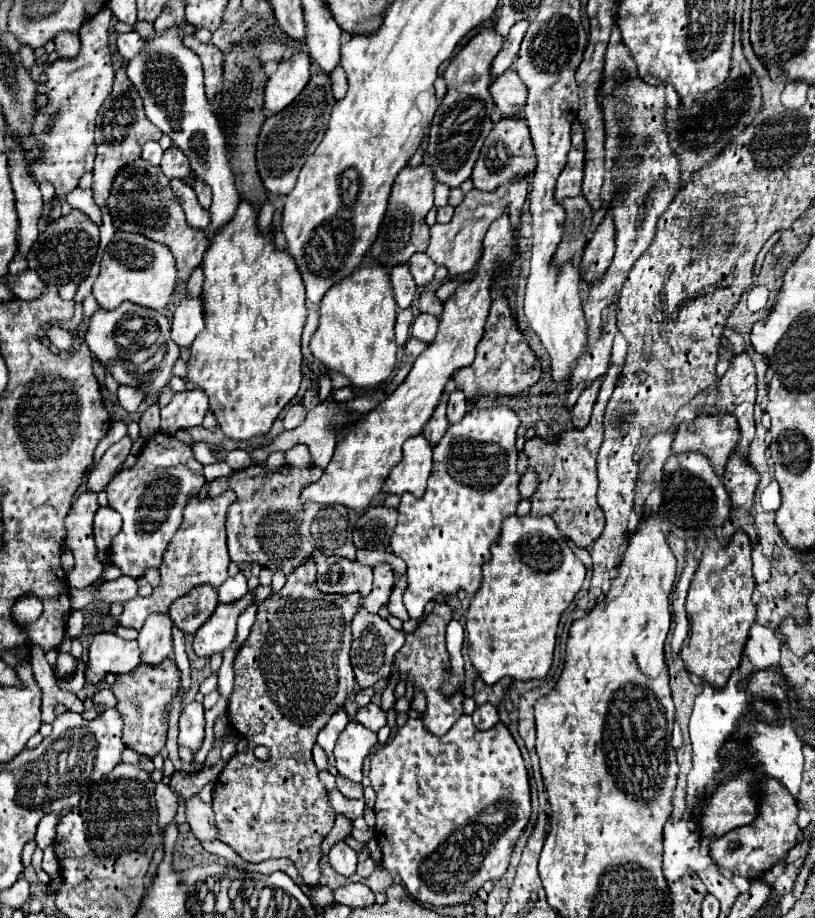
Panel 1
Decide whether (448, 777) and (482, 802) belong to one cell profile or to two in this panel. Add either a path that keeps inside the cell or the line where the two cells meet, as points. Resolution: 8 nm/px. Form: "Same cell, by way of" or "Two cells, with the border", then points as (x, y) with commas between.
Same cell, by way of (481, 805)

